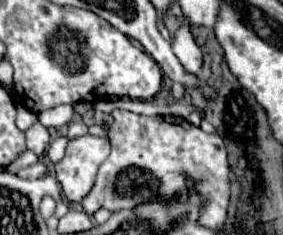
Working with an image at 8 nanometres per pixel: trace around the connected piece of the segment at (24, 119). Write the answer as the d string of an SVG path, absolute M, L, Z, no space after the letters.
M17 106L17 126L19 126L21 130L27 130L35 120L37 120L37 114L33 114L33 112L27 110L25 106Z

